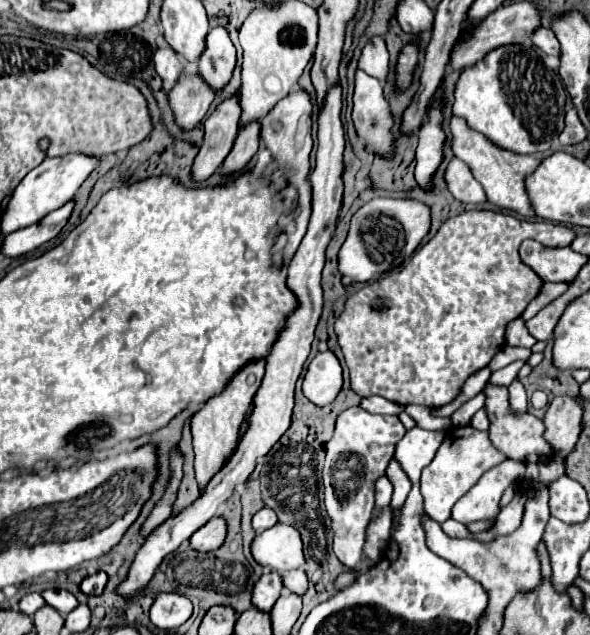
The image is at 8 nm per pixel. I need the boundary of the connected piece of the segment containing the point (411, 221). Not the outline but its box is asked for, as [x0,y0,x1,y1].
[339,199,431,283]

